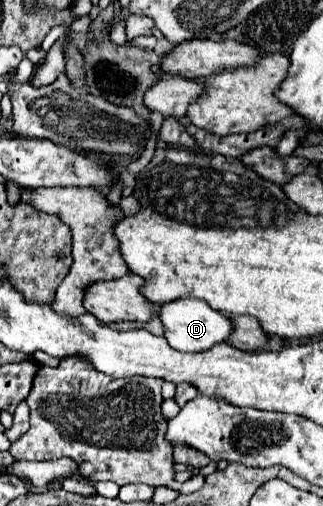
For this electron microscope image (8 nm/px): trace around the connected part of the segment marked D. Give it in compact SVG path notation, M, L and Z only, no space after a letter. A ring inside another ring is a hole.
M191 297L165 303L161 307L161 317L159 319L165 325L167 343L173 349L179 349L179 351L207 351L213 345L227 341L229 335L235 331L231 315L223 315L221 311L211 309L205 301L191 299Z

